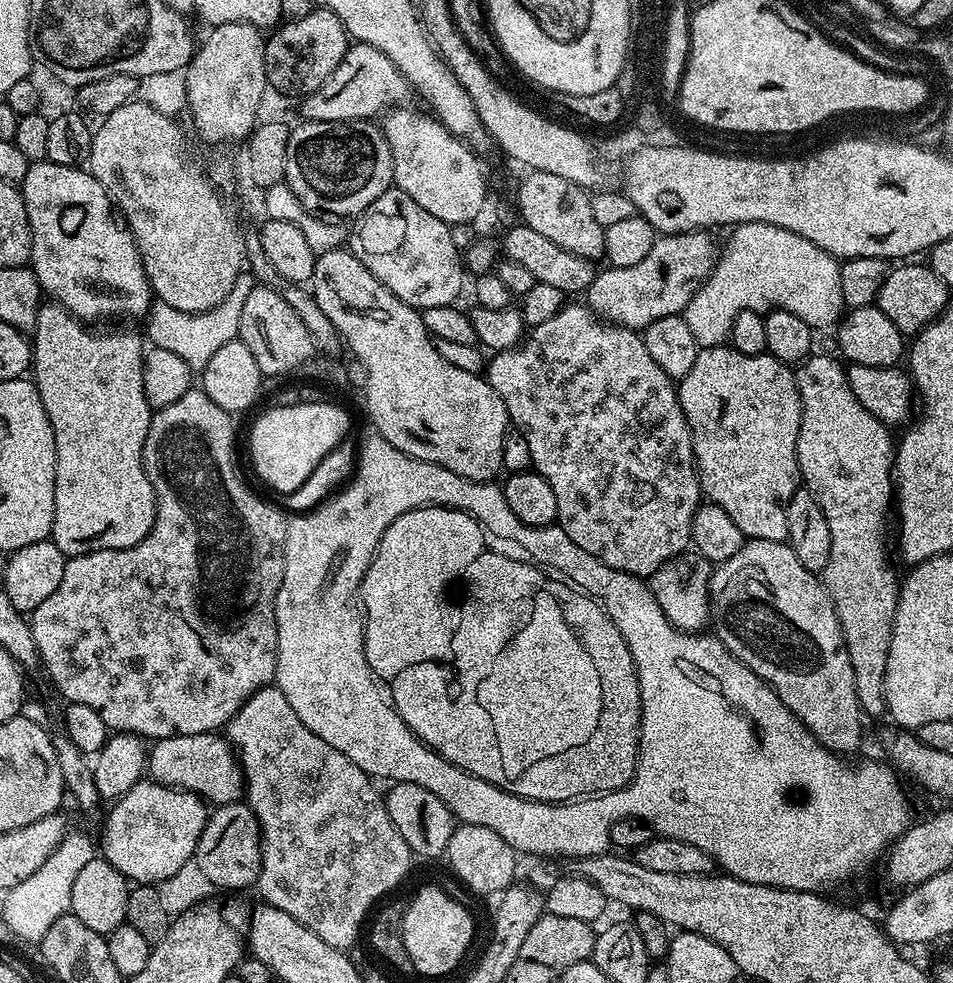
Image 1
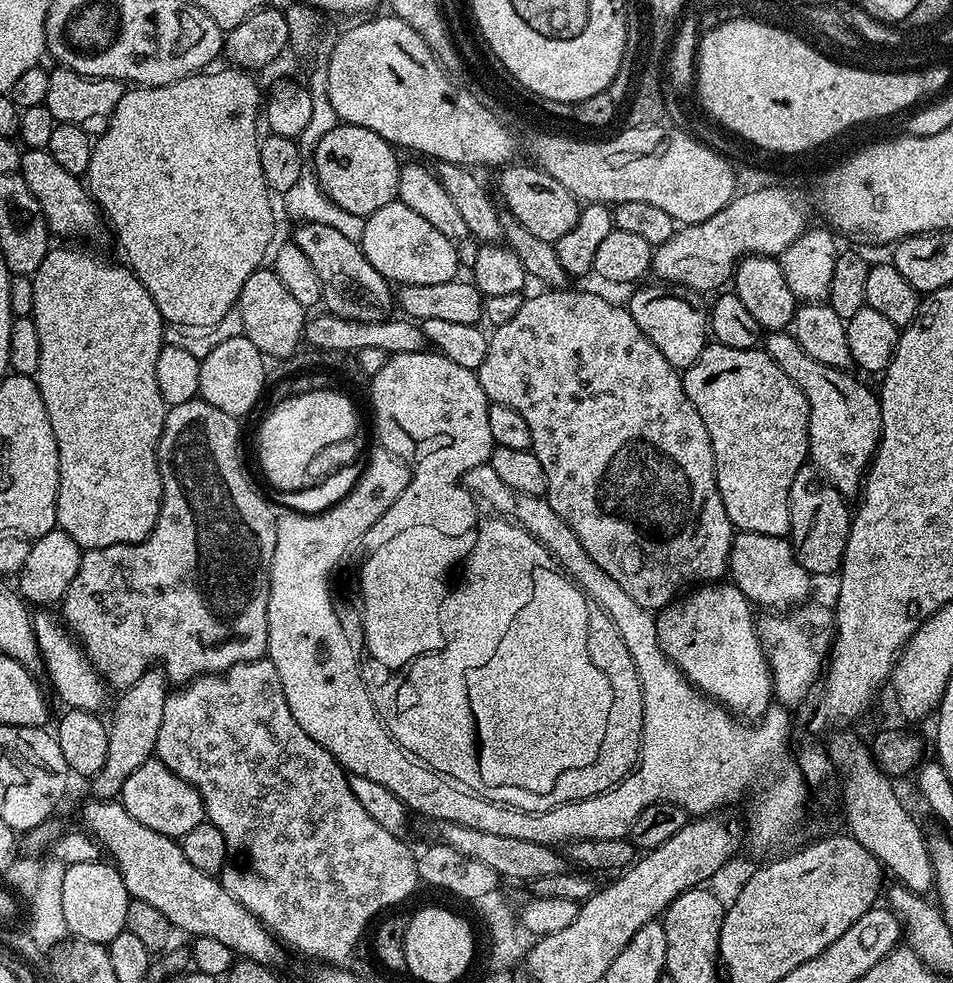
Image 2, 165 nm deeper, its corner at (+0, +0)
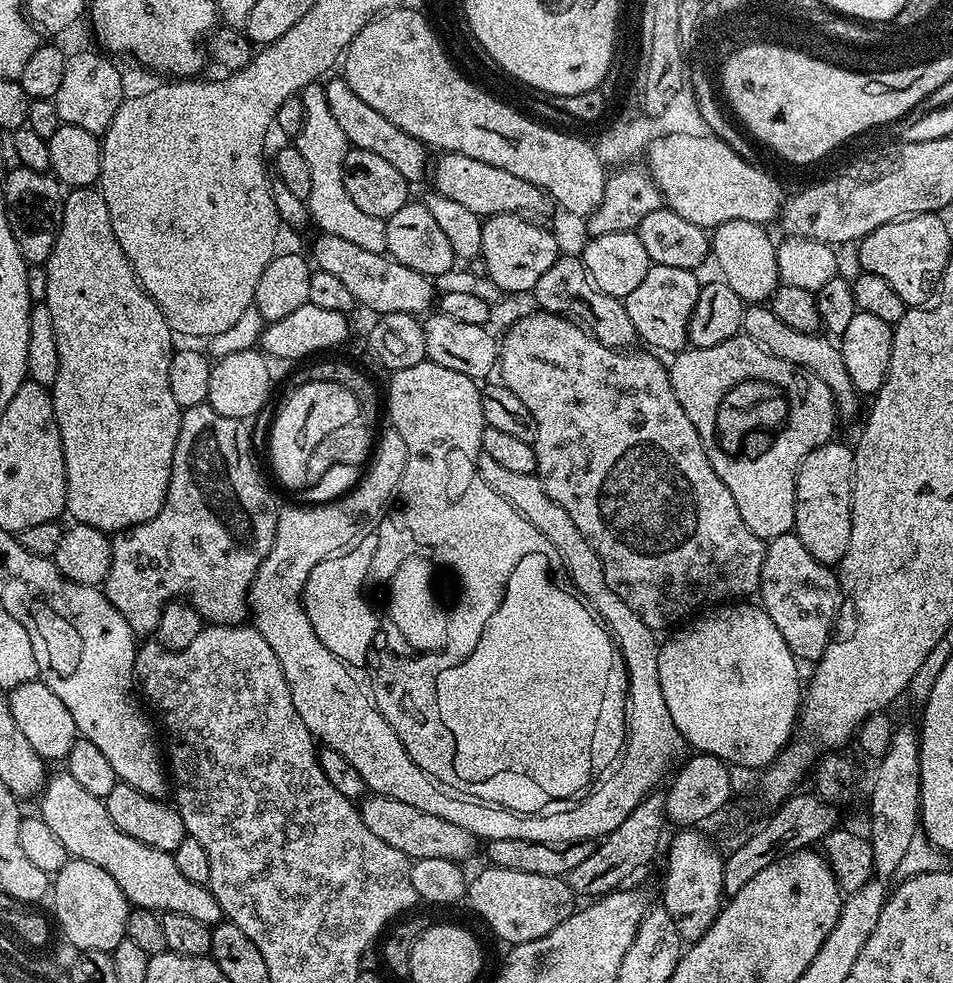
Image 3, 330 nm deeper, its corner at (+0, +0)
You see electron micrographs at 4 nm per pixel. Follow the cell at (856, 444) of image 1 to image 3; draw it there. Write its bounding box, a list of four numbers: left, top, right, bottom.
[743,303,860,417]

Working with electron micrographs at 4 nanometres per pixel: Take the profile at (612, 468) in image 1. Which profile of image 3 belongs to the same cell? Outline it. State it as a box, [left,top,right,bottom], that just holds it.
[498,310,765,630]

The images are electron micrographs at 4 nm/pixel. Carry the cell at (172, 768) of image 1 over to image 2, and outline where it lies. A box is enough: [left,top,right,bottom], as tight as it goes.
[118,759,205,838]

